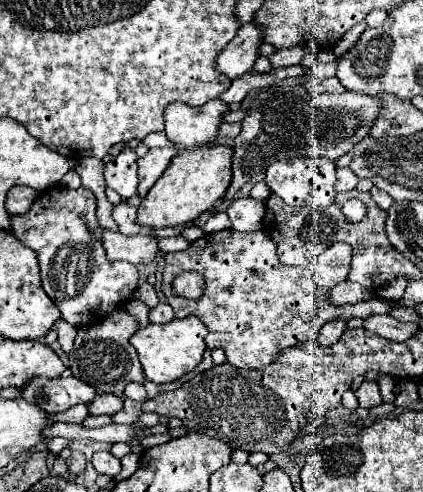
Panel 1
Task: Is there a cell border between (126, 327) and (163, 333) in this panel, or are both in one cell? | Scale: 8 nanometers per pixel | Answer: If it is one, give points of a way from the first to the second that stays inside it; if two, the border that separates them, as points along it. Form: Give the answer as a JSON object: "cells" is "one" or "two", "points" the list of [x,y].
{"cells":"two","points":[[138,329],[137,332],[135,332],[135,334],[131,336],[129,342],[137,351],[146,379]]}

